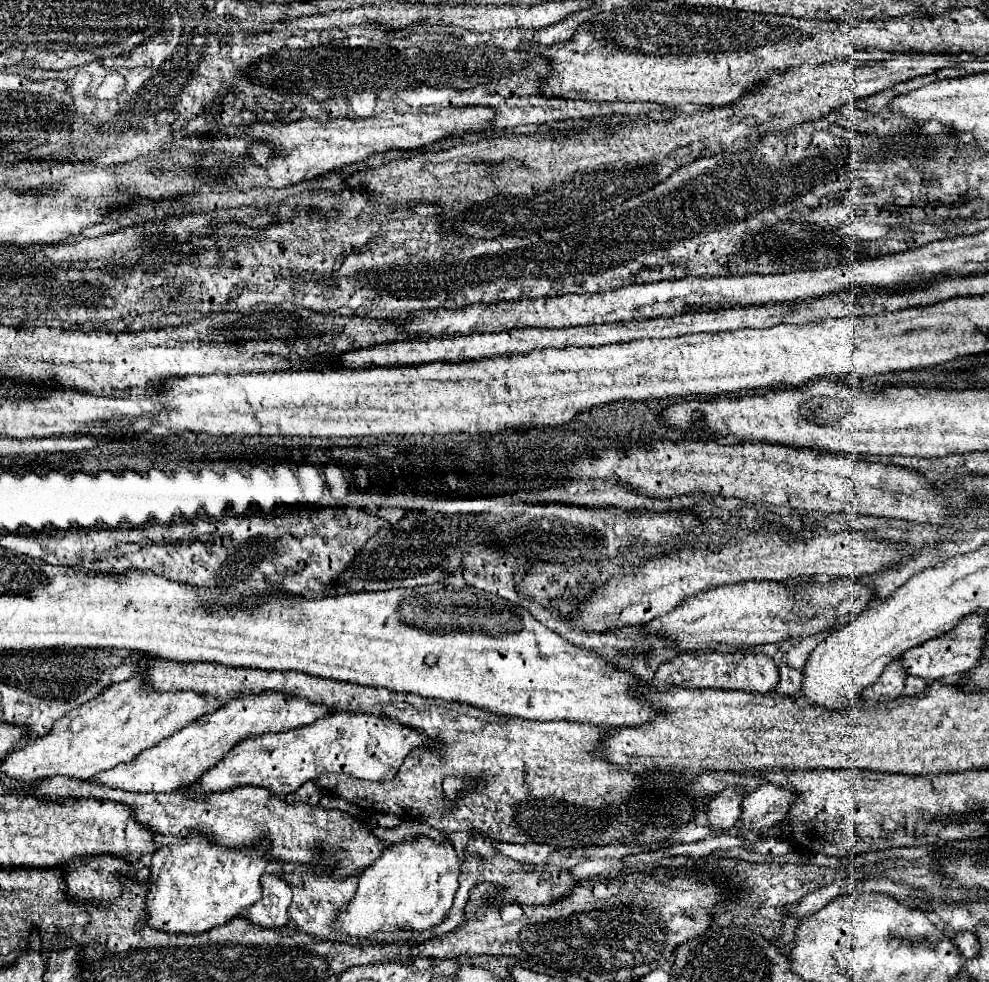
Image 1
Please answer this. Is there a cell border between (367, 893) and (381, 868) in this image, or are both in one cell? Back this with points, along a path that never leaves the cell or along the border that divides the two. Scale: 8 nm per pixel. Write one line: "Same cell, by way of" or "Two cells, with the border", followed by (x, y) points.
Same cell, by way of (375, 882)

